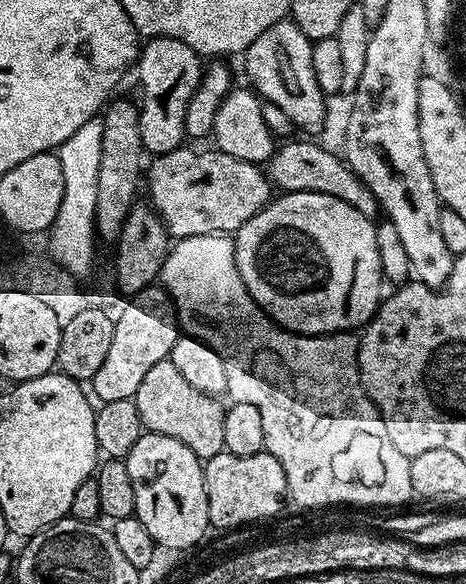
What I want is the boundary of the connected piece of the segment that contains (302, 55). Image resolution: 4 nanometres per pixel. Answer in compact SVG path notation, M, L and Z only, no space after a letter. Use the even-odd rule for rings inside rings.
M287 18L268 26L268 30L260 33L256 42L252 42L252 46L246 49L244 59L246 59L246 72L250 75L251 82L249 81L249 83L252 85L253 91L265 103L280 106L280 110L284 110L284 114L288 114L295 129L303 128L306 131L303 133L314 134L310 132L318 132L325 126L328 97L322 93L320 86L316 86L316 78L312 74L312 42L294 25L293 20Z

